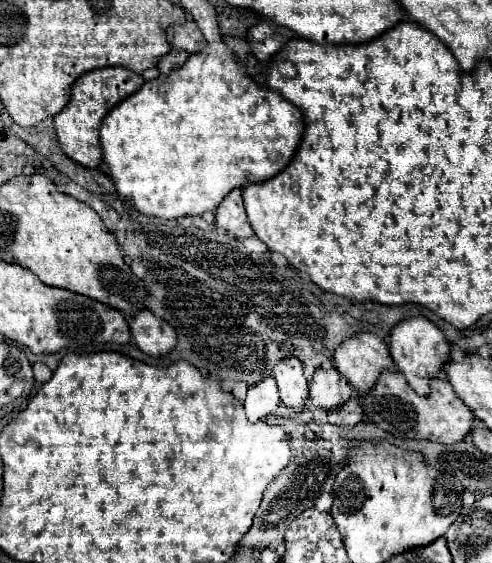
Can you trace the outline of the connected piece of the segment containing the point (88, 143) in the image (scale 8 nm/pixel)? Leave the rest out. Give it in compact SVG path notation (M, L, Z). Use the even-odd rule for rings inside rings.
M121 66L99 68L83 74L71 88L69 104L53 118L61 150L77 164L85 168L97 168L103 162L103 152L99 148L99 128L103 118L107 116L107 112L111 112L111 108L115 108L115 104L123 102L127 96L139 90L143 82L145 80L141 78L141 74Z

